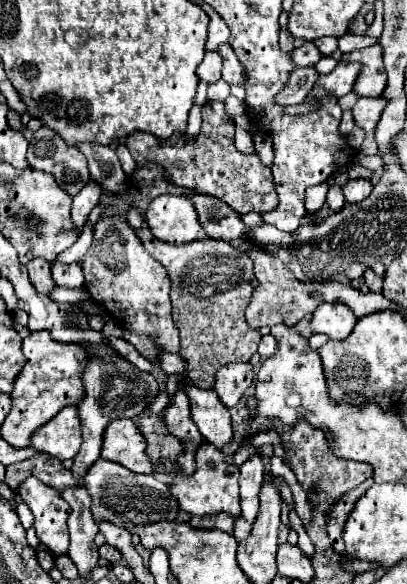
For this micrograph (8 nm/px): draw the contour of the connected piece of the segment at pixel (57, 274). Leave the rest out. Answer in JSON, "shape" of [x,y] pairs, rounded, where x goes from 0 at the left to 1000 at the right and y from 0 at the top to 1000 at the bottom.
{"shape":[[[128,450],[128,474],[147,491],[201,491],[206,471],[192,450]]]}

